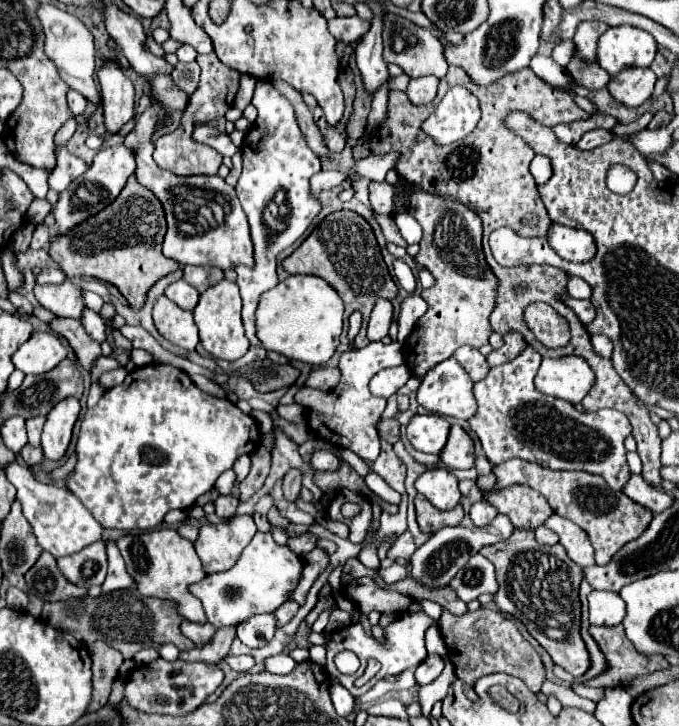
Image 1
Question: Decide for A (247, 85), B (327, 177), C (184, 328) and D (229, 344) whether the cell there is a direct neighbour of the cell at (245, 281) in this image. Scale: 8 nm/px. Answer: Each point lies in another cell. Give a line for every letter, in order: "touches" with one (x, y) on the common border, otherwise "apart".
A: touches (253, 91)
B: touches (309, 186)
C: apart
D: touches (241, 314)

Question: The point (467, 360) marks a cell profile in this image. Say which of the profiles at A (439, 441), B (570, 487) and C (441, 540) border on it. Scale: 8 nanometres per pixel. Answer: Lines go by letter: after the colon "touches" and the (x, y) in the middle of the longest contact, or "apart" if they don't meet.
A: apart
B: apart
C: apart

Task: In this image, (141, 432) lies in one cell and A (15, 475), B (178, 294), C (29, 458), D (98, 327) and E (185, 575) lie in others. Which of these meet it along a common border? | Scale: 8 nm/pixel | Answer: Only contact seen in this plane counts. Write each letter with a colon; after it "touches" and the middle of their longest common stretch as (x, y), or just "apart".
A: touches (84, 506)
B: apart
C: apart
D: apart
E: touches (151, 529)

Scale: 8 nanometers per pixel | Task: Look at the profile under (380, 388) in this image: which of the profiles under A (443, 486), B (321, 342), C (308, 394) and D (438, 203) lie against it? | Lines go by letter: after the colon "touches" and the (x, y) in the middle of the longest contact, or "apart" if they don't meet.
A: apart
B: apart
C: touches (375, 375)
D: touches (408, 368)

